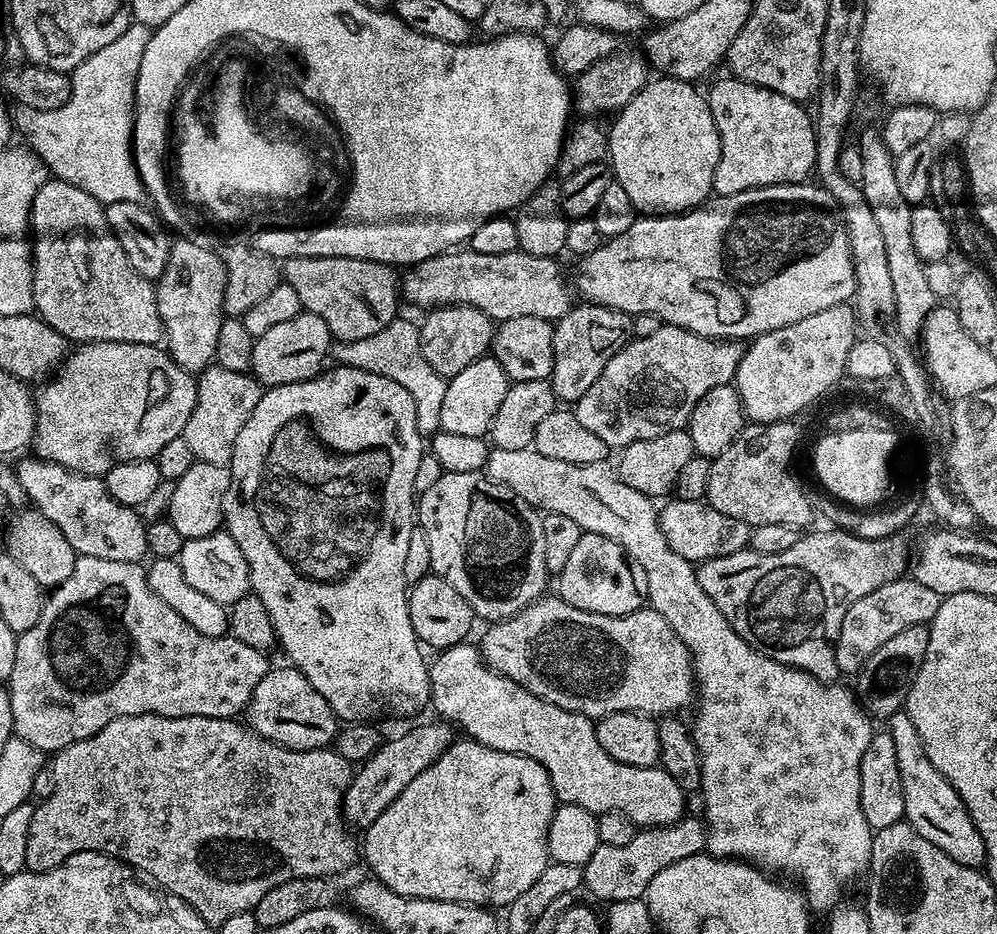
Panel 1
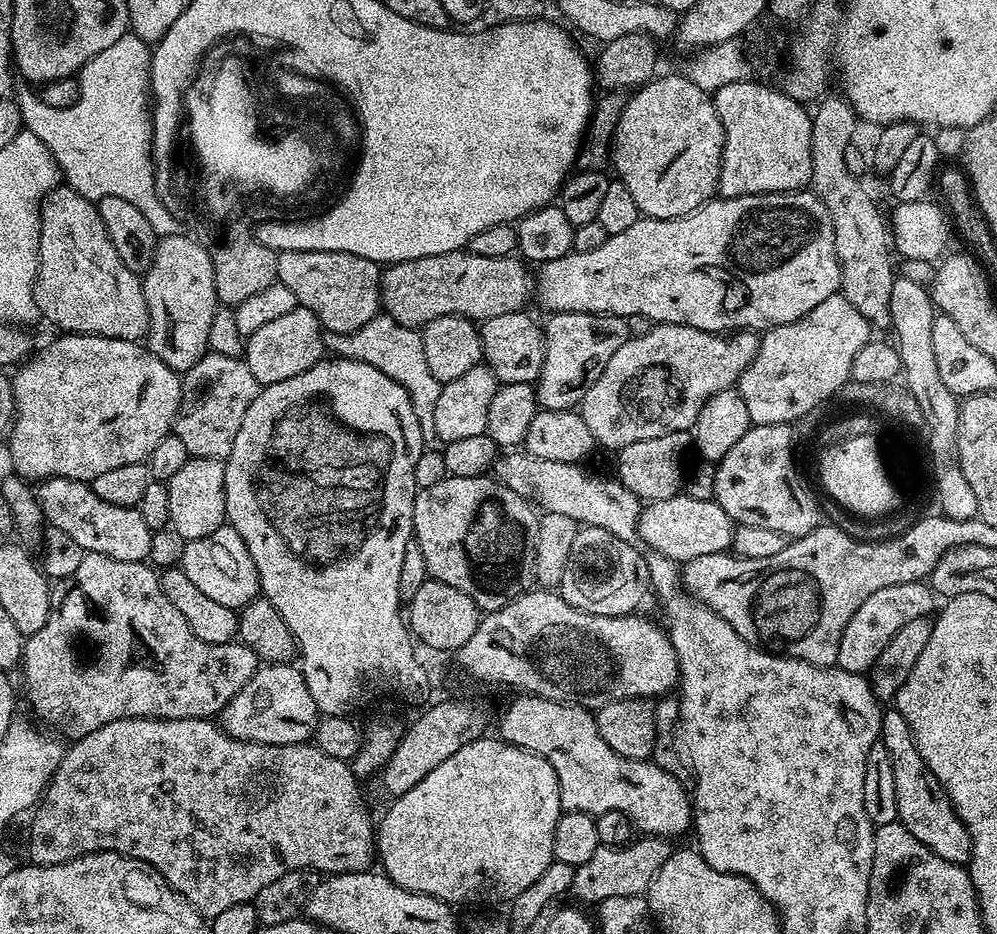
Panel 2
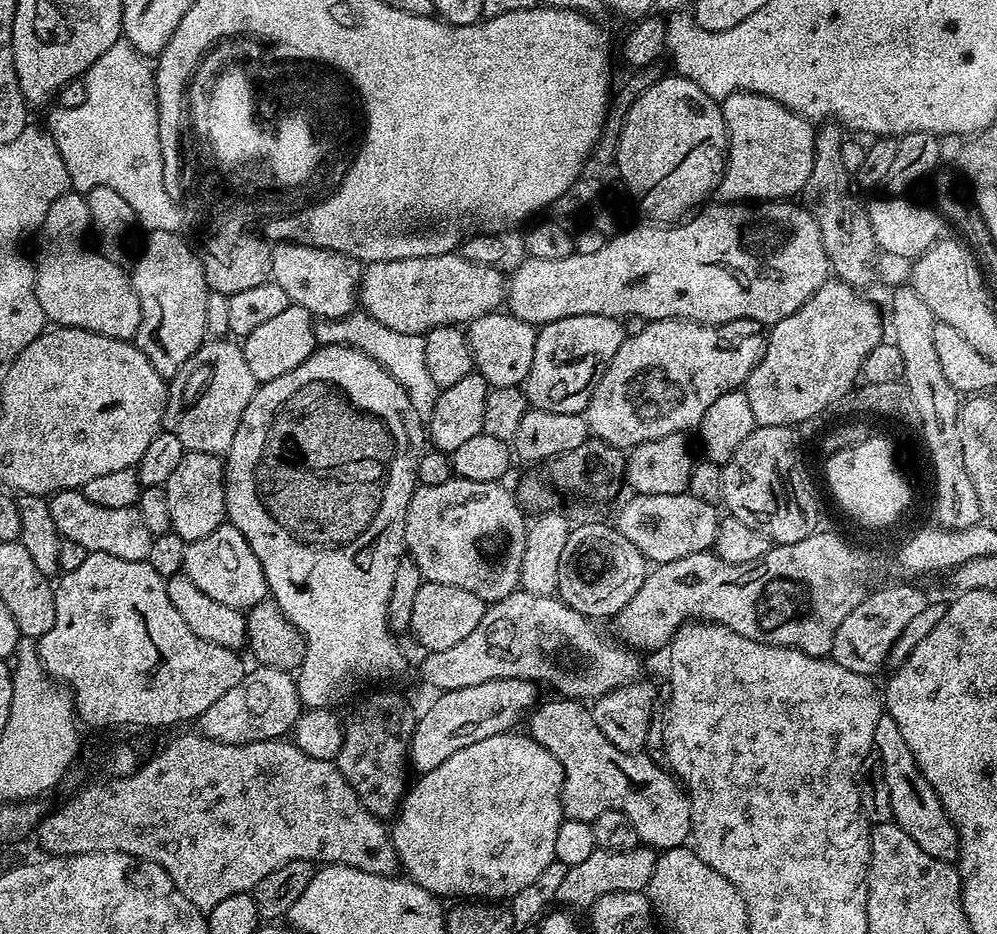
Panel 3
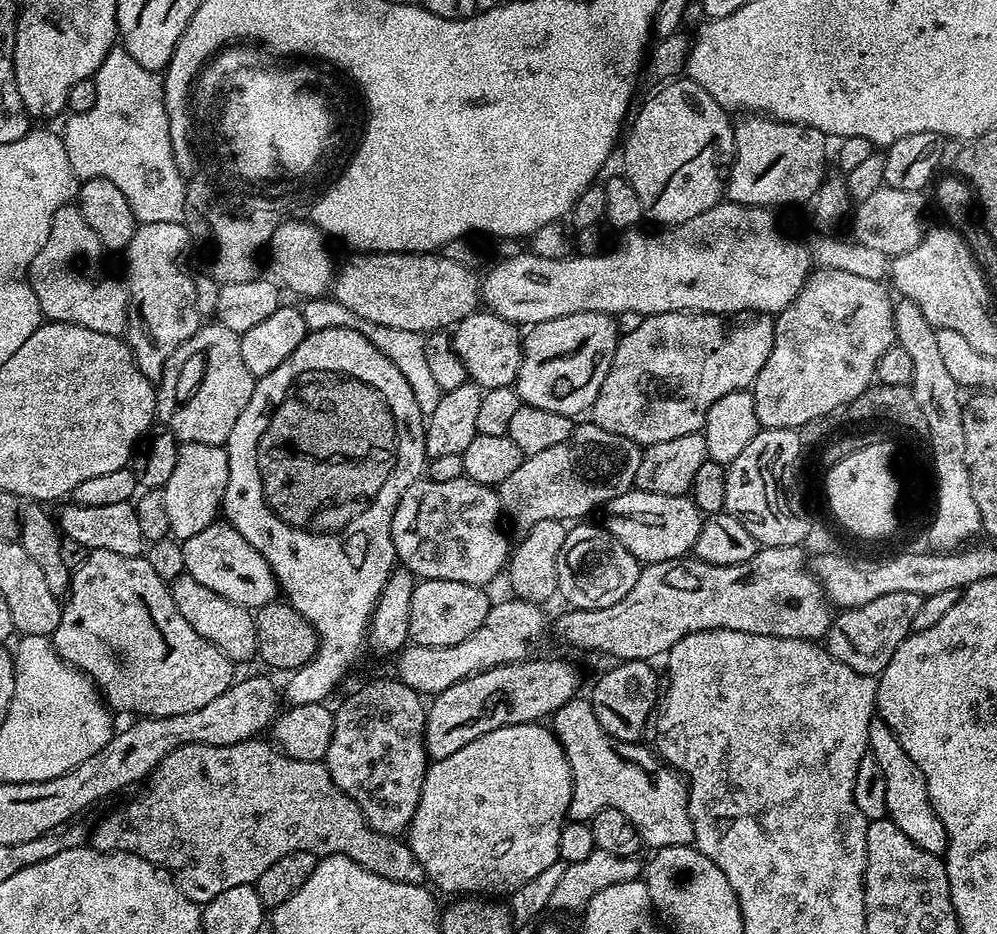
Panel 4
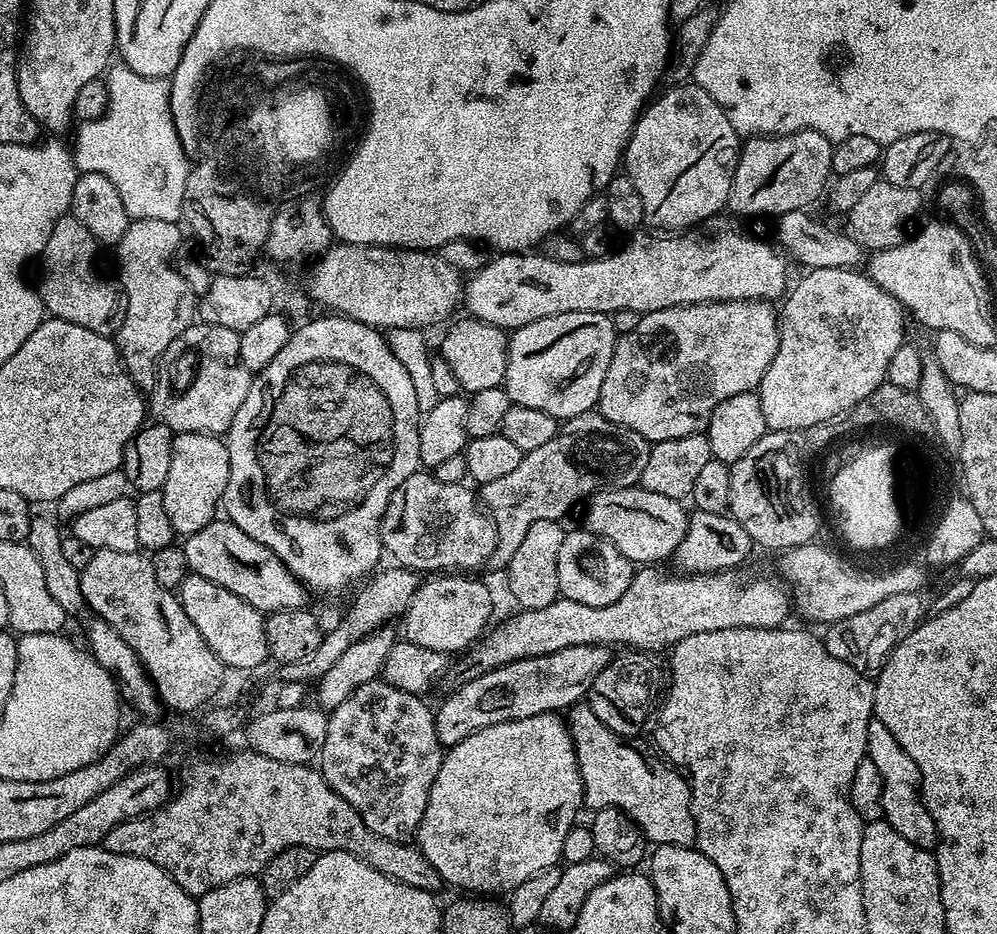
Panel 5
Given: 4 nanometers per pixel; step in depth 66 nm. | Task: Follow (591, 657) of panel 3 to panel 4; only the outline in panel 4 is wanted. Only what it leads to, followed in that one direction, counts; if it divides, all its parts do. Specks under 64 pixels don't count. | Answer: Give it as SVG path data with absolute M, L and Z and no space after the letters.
M507 598L501 604L493 603L486 618L466 642L458 646L422 646L409 643L400 649L395 675L424 698L436 696L442 690L462 682L467 676L497 668L503 664L517 664L529 659L532 647L544 636L544 608L525 600Z

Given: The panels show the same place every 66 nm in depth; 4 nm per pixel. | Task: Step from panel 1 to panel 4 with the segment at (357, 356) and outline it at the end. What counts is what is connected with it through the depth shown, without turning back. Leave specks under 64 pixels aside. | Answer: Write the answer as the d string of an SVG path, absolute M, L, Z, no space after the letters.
M313 297L308 298L299 305L302 314L302 322L306 322L309 332L326 330L327 328L358 328L362 329L364 337L378 350L387 352L391 355L394 366L402 370L402 378L410 382L410 390L414 390L414 402L418 402L418 410L421 414L427 414L438 406L441 398L441 390L438 382L434 382L434 374L426 363L426 350L424 349L424 336L414 330L394 330L394 326L378 326L377 324L366 323L358 314L346 310L335 298Z

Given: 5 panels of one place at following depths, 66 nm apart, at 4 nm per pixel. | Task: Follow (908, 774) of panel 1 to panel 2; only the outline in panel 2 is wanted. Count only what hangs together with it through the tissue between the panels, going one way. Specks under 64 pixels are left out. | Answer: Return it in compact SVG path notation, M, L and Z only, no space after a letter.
M895 710L885 711L880 718L880 739L894 770L894 794L898 798L898 820L922 842L938 858L946 858L946 862L967 865L972 857L972 839L968 827L958 818L952 808L950 798L944 793L944 788L936 781L934 774L922 762L912 737L906 718Z

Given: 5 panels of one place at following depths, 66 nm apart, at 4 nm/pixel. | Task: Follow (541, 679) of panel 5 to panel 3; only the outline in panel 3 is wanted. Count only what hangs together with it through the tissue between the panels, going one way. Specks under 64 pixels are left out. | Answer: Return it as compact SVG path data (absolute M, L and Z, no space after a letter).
M498 678L481 682L478 686L462 686L462 690L440 692L437 700L424 713L419 713L408 752L411 767L416 767L420 774L429 772L434 766L442 766L450 754L474 746L474 742L482 742L482 738L494 738L513 731L516 723L520 719L521 723L526 713L537 707L536 688L537 685L530 680Z

